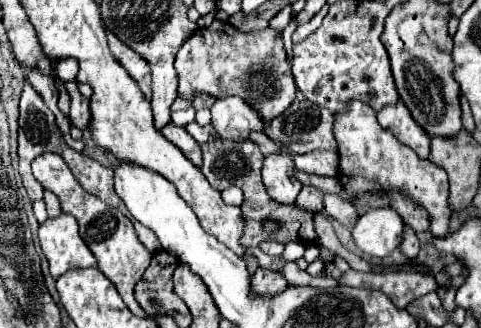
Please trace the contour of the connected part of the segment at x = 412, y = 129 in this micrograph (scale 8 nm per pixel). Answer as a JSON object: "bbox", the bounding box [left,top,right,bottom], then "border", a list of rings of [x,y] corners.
{"bbox":[378,102,430,158],"border":[[[404,102],[386,104],[378,112],[378,122],[380,122],[380,126],[392,130],[392,134],[396,134],[396,138],[400,138],[400,142],[410,146],[416,154],[420,154],[420,158],[428,158],[428,154],[430,154],[428,132],[424,128],[420,128],[420,124],[412,118],[412,114],[404,106]]]}

